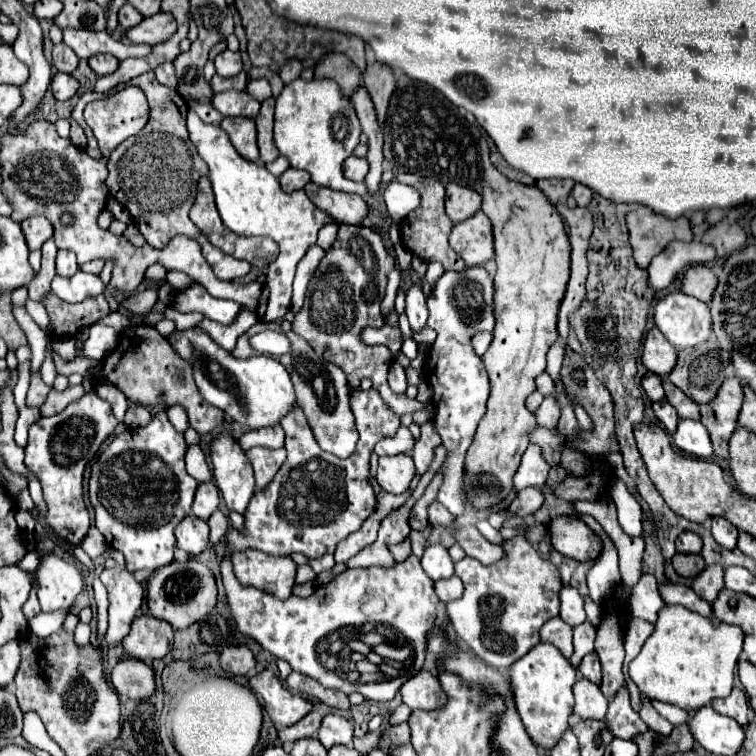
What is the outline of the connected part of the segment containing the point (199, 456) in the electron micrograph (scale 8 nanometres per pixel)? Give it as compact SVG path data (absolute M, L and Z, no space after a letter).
M191 446L187 450L187 472L191 472L191 476L197 482L207 482L211 480L211 470L209 464L205 460L205 454L201 452L199 446Z

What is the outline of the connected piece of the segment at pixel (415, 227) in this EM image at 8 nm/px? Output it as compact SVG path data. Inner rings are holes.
M397 174L397 180L413 186L421 194L421 204L399 224L403 246L413 256L419 256L425 262L441 262L445 270L463 270L465 268L463 260L455 254L455 250L447 242L449 232L453 228L453 222L445 214L445 206L443 206L445 188L443 188L443 184L437 182L435 178L421 178L417 174Z

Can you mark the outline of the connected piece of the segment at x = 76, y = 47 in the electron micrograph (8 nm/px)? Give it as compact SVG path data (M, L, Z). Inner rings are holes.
M63 30L63 42L77 54L77 58L91 58L95 54L113 54L117 60L125 60L129 56L145 58L151 52L147 44L123 44L107 36L107 32L95 30Z

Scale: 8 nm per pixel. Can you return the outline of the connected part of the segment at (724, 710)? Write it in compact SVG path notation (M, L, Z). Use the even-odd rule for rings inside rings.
M733 688L727 698L715 698L715 700L711 702L711 706L713 706L719 714L731 716L731 718L737 720L741 726L747 726L749 706L747 706L747 696L745 696L743 690Z

